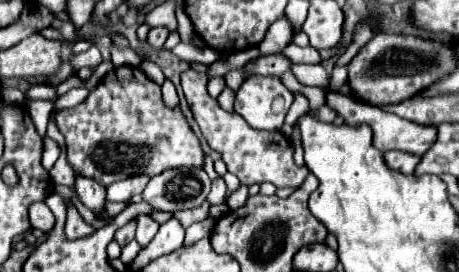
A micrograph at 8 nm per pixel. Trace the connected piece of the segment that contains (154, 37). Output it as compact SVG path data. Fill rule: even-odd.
M151 28L149 30L149 36L147 36L147 42L153 46L153 48L161 48L163 44L165 44L165 40L167 40L167 36L169 36L169 30L167 28Z

